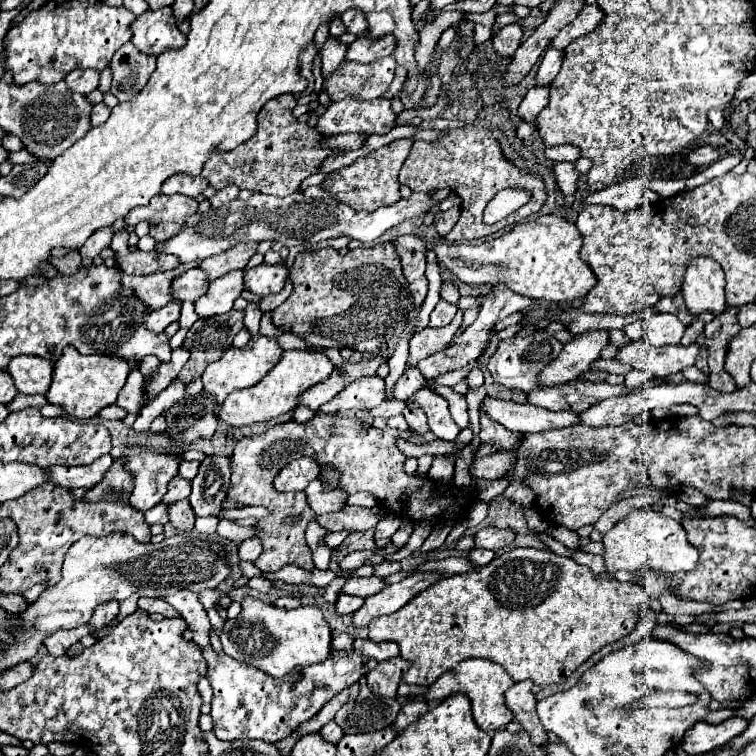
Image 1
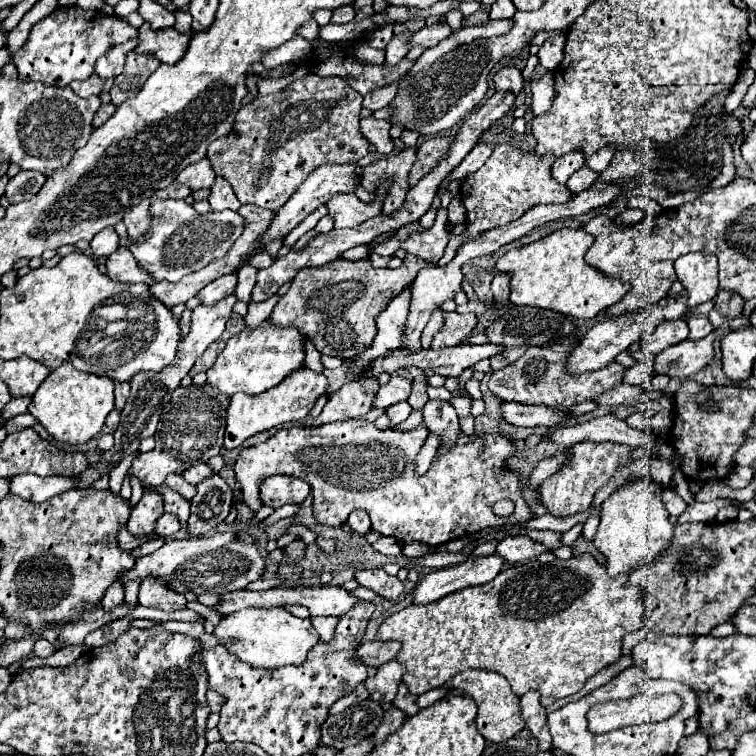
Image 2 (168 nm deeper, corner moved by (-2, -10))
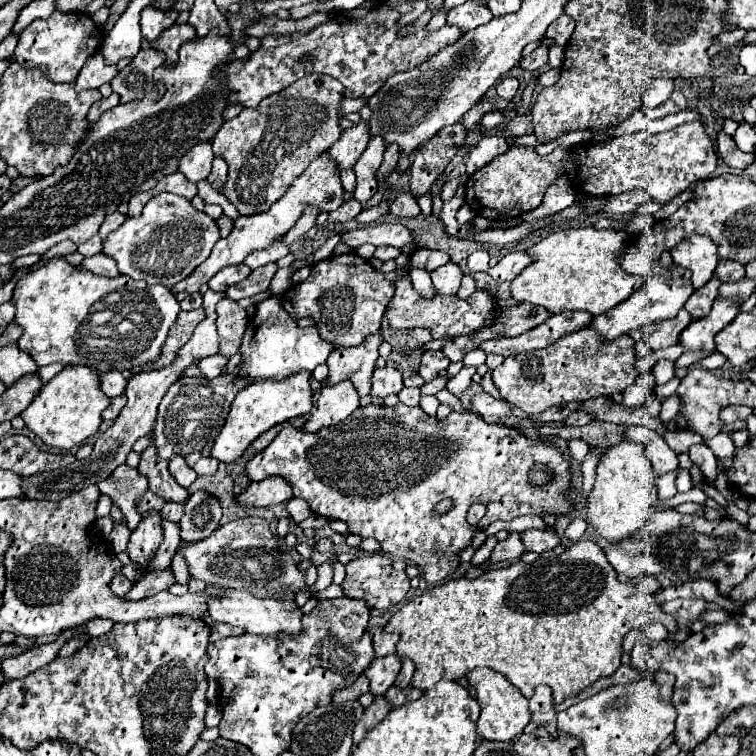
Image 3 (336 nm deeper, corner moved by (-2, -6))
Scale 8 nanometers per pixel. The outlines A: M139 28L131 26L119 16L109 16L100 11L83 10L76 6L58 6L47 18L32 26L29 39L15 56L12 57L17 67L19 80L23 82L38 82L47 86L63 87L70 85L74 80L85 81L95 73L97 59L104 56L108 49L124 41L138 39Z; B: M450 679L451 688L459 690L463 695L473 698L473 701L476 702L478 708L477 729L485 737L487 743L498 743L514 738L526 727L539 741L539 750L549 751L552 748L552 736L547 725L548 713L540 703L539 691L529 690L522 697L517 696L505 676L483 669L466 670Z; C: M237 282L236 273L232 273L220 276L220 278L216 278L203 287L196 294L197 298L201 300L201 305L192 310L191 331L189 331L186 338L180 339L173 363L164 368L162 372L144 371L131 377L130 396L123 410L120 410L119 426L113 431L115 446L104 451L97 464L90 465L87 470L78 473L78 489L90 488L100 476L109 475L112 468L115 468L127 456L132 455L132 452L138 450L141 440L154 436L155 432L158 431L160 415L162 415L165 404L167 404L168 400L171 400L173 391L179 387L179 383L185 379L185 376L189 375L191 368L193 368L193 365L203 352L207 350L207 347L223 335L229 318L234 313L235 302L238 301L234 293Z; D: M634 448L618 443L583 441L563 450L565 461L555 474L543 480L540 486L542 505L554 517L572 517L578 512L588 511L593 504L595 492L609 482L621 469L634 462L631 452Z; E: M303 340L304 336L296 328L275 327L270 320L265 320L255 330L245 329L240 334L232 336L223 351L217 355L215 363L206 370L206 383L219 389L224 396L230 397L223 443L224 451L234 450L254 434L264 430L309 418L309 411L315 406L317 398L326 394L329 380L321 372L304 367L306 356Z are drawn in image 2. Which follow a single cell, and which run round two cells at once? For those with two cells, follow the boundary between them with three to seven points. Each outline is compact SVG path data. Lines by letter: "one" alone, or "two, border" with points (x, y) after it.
A: one
B: two, border (520, 697), (519, 713), (526, 726)
C: two, border (233, 293), (226, 295), (209, 306), (201, 305)
D: one
E: two, border (303, 367), (297, 367), (273, 387), (260, 393), (237, 392), (230, 397)

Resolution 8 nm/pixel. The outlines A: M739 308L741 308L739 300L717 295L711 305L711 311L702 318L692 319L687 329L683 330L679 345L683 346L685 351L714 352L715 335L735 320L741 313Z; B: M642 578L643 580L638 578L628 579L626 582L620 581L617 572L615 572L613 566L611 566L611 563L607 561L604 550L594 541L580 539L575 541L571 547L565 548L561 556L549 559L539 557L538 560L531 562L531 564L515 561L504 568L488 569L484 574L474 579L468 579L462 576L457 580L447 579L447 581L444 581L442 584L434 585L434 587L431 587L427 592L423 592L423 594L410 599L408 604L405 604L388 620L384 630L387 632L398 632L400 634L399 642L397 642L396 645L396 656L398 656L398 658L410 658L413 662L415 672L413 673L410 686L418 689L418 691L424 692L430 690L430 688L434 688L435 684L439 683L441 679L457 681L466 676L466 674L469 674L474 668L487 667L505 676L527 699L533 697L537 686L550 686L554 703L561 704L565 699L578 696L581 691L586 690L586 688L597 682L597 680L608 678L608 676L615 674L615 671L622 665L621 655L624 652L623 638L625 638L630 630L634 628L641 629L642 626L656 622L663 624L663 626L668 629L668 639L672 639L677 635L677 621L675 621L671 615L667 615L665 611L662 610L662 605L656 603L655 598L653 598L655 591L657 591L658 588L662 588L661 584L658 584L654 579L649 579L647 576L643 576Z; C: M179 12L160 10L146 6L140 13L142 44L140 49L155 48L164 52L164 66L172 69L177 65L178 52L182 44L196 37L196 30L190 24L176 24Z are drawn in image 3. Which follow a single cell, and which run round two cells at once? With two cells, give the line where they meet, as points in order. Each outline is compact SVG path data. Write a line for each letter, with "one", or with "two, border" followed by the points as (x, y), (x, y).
A: one
B: one
C: two, border (175, 23), (152, 41), (142, 39)

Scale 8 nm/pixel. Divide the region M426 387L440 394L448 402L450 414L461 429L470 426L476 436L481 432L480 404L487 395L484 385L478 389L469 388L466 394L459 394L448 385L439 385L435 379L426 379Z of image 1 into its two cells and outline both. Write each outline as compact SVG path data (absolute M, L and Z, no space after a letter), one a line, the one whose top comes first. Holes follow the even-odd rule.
M426 379L426 387L435 391L436 394L440 394L448 402L450 414L461 429L470 426L469 415L467 414L468 406L465 400L466 394L459 394L448 385L439 385L435 379Z
M481 386L478 389L469 388L468 392L465 395L465 400L467 402L467 414L469 415L469 423L470 428L474 431L474 434L477 436L479 432L481 432L481 411L480 411L480 404L484 400L487 395L487 388L485 386Z

